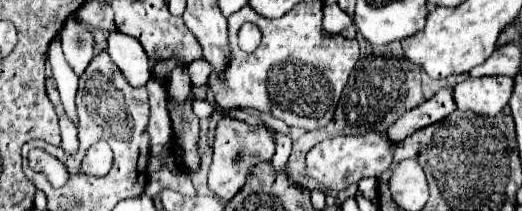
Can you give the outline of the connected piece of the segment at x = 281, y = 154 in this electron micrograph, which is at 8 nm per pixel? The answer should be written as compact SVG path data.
M271 131L273 133L273 139L275 139L275 155L273 155L273 167L285 167L287 159L289 159L289 153L291 153L291 143L293 139L287 135L287 133L281 133L281 131Z

